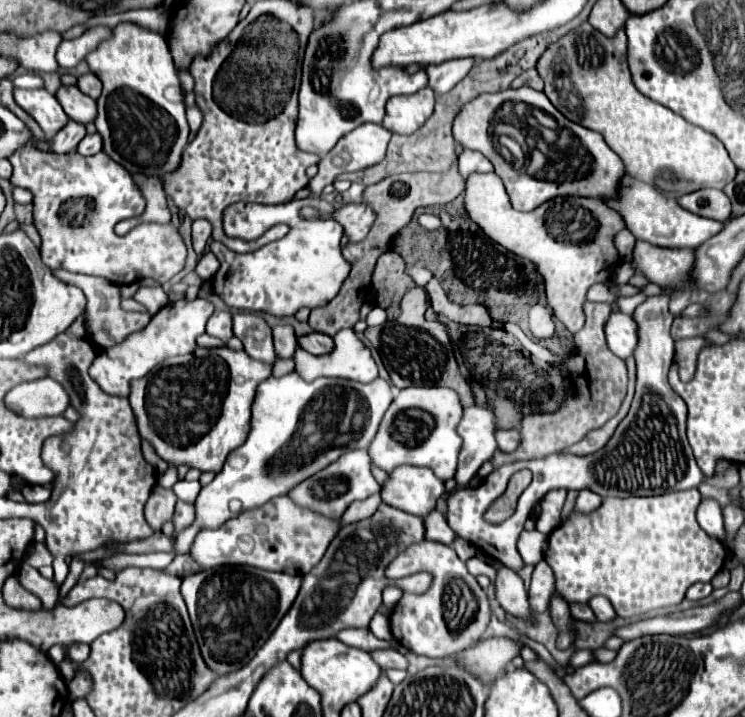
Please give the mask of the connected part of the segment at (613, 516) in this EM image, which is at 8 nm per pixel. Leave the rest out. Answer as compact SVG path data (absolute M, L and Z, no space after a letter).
M657 495L657 497L627 497L627 499L603 499L599 511L595 509L593 513L587 513L587 515L571 515L569 521L565 521L563 525L559 525L551 535L549 535L549 541L551 541L551 549L547 547L545 551L545 561L551 565L553 573L555 573L555 585L557 585L557 591L569 601L569 603L583 603L587 605L591 597L597 597L597 595L603 595L611 601L611 605L615 607L617 615L619 617L637 617L637 615L643 615L647 611L653 611L653 609L661 609L661 607L671 607L671 605L679 605L685 597L685 591L689 585L697 583L697 581L711 581L715 577L715 573L723 567L723 561L725 561L725 547L721 541L717 539L711 539L697 523L697 507L699 505L675 505L673 503L673 495Z

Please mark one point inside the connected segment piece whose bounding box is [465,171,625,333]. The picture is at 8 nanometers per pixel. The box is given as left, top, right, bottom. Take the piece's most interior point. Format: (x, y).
(573, 248)

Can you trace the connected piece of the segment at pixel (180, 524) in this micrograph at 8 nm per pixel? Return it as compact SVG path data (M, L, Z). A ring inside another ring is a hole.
M177 501L175 517L173 517L175 531L181 531L181 529L189 527L193 523L193 517L195 517L195 505L193 503L185 503L185 501Z

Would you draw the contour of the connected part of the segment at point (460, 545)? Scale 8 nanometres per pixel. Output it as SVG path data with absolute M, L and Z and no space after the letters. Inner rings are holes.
M457 535L453 544L457 555L464 561L470 558L470 553L472 553L474 556L475 551L477 551L475 545L469 543L468 541L465 541L463 538Z

